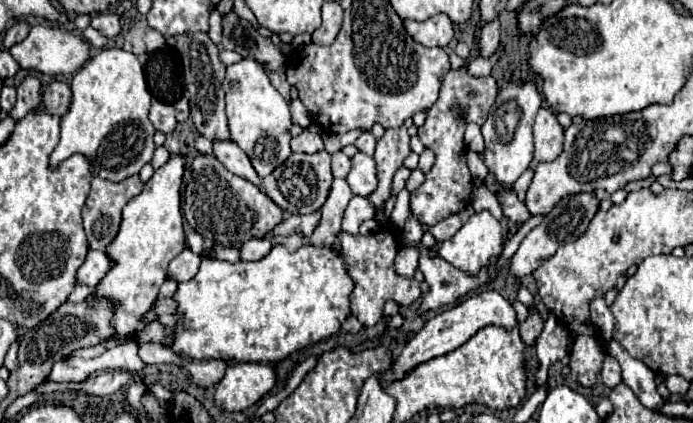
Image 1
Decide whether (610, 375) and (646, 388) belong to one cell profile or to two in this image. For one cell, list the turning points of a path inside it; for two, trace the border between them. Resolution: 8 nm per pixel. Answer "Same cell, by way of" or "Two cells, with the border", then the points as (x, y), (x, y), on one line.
Two cells, with the border (611, 347), (611, 354), (613, 354), (613, 356), (616, 356), (616, 359), (618, 359), (621, 365), (621, 383)

